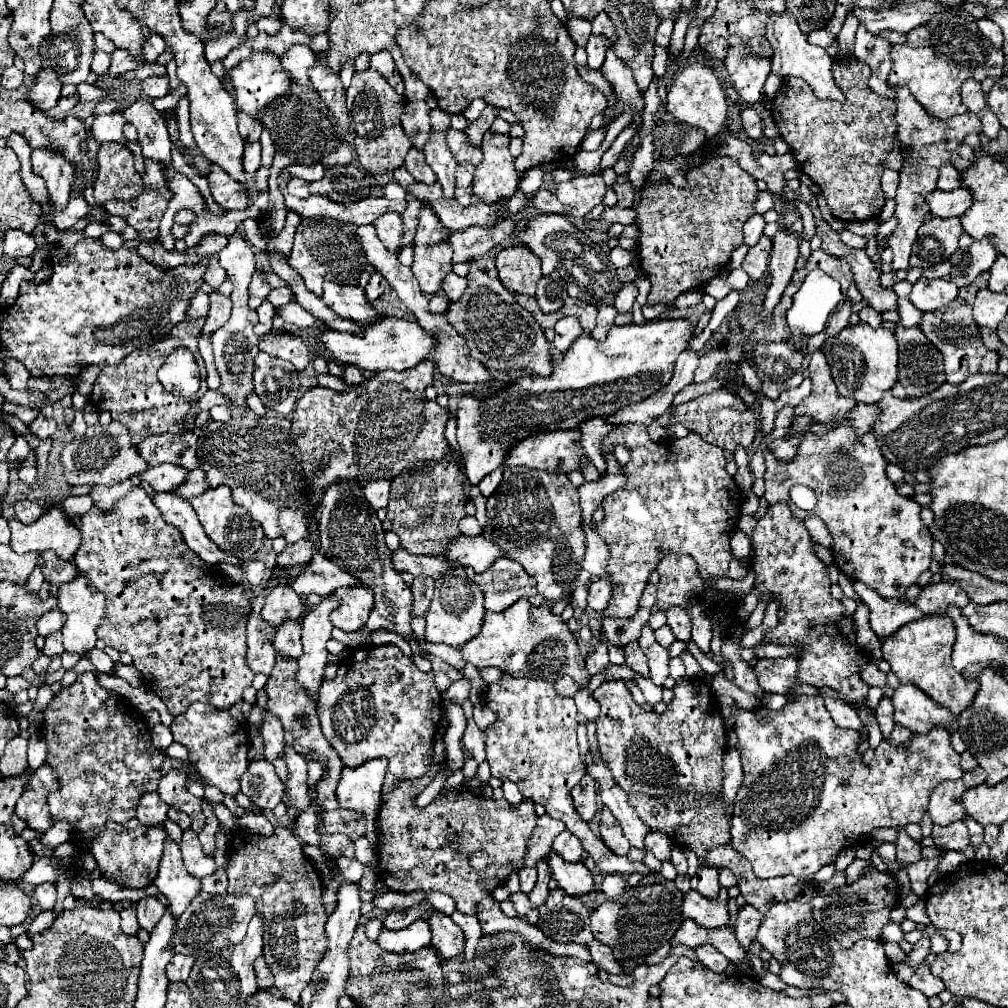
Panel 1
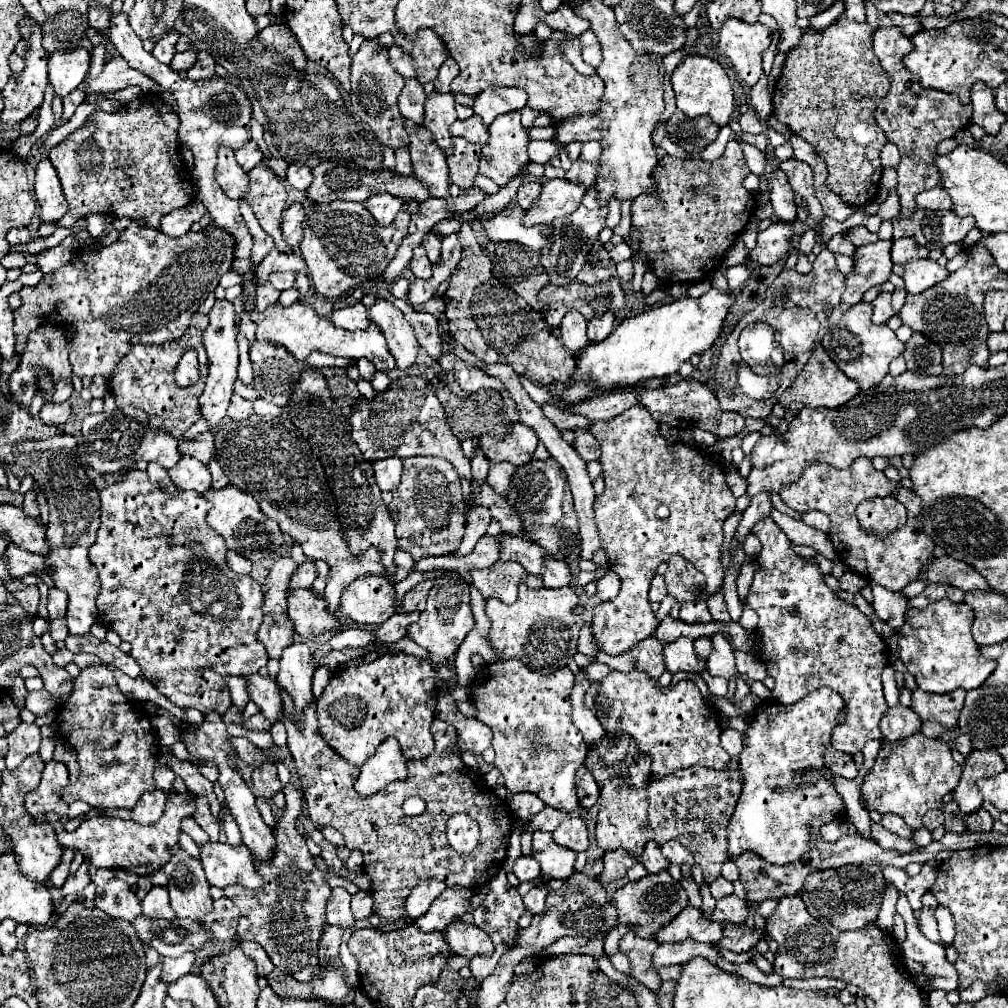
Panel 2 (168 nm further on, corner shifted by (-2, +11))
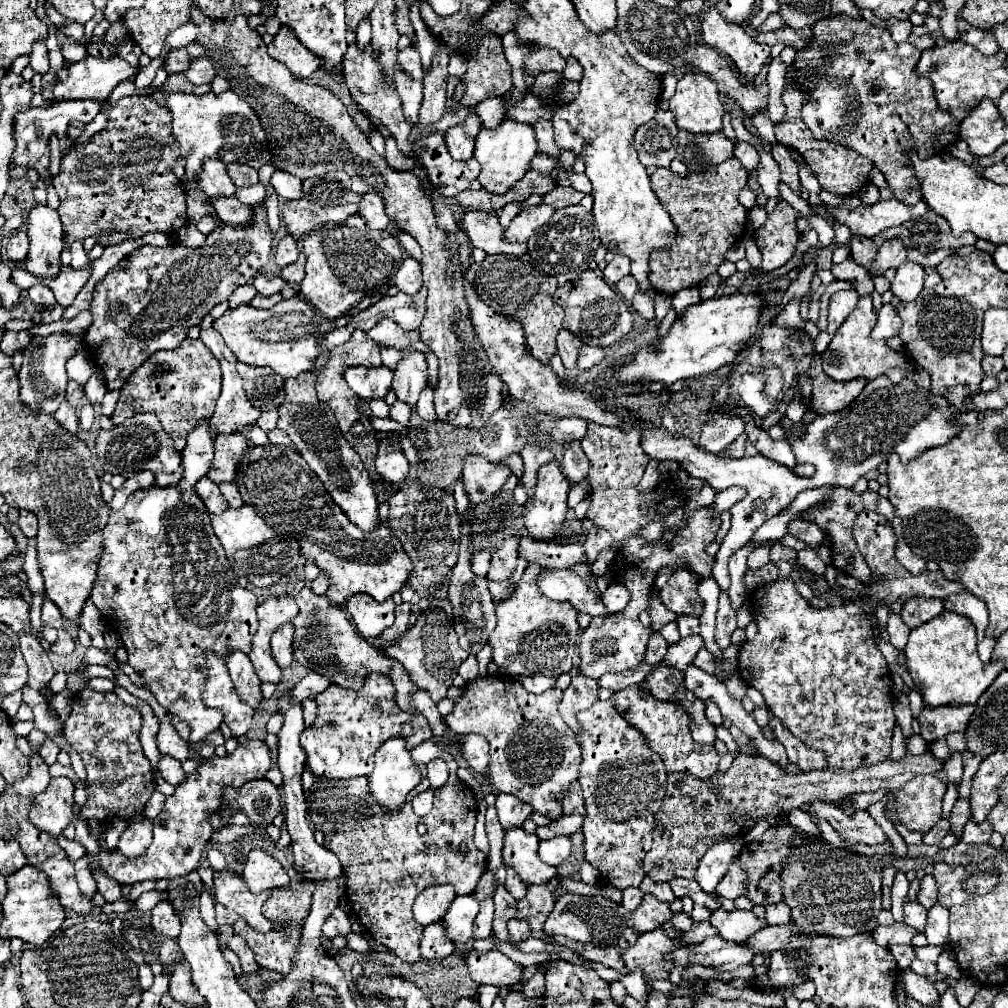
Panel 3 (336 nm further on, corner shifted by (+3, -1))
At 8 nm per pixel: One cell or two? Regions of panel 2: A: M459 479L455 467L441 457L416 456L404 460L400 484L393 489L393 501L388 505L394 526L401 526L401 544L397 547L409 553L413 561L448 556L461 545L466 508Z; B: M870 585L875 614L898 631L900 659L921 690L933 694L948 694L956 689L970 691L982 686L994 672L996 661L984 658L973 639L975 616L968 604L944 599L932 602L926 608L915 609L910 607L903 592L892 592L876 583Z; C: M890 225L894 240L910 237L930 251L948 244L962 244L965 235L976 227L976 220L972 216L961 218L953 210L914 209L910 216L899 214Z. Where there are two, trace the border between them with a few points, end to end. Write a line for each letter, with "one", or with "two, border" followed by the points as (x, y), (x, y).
A: one
B: two, border (910, 607), (906, 611), (905, 623), (897, 630)
C: one

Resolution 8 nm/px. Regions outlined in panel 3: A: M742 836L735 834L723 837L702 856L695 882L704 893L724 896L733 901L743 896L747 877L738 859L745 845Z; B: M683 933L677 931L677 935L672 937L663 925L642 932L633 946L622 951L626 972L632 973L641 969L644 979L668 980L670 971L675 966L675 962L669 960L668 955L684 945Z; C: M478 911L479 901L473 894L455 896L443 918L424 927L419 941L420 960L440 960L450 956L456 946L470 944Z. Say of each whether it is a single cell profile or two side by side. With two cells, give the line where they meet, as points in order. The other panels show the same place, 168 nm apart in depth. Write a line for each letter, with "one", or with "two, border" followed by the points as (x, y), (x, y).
A: two, border (737, 857), (717, 882), (714, 893)
B: one
C: two, border (438, 922), (441, 924), (445, 935), (455, 946)

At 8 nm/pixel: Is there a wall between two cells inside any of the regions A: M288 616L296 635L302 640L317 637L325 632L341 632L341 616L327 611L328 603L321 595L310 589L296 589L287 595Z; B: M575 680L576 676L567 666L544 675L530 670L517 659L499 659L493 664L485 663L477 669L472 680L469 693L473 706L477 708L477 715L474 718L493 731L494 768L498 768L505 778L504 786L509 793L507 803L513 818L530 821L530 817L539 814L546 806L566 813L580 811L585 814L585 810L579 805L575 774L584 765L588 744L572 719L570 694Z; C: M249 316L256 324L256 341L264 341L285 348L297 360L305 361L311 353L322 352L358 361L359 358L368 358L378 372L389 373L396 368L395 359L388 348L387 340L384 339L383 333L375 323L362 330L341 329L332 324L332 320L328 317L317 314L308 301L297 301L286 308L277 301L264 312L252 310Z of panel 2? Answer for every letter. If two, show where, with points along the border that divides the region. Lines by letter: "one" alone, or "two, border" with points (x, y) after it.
A: one
B: two, border (509, 796), (512, 793), (528, 791), (535, 794), (546, 805)
C: one

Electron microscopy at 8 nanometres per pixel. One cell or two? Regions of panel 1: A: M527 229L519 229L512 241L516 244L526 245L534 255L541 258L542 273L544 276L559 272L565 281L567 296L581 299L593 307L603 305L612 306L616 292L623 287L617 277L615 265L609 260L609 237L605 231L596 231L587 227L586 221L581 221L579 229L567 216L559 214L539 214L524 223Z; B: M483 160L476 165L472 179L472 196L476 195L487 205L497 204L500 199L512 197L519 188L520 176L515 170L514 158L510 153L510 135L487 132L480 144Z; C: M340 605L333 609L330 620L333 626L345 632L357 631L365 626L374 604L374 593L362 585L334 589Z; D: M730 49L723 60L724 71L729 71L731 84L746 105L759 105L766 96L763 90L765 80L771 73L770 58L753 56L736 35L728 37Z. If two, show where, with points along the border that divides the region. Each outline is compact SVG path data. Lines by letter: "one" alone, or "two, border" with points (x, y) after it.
A: one
B: one
C: one
D: one

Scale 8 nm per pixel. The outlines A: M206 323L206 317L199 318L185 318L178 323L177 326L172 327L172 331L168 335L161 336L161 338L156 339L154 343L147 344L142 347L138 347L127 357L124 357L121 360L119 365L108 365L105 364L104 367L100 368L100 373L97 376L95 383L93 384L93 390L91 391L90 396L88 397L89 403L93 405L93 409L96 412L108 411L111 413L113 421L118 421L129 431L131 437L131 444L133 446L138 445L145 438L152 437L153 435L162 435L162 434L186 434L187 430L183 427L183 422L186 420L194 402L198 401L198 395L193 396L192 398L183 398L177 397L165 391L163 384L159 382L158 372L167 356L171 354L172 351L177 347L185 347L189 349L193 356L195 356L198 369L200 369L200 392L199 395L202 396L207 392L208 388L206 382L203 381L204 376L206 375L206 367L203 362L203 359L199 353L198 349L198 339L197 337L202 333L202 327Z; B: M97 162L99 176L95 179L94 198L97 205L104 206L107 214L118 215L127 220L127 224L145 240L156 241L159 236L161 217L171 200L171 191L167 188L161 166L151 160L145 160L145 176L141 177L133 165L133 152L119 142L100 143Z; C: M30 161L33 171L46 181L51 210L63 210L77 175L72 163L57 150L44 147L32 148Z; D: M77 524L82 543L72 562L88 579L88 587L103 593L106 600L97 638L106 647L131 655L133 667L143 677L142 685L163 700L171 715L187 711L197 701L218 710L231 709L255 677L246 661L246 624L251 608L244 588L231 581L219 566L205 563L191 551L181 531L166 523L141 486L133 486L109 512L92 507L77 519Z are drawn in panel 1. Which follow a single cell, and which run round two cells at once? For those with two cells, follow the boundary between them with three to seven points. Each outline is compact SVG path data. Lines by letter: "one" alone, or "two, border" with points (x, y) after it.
A: one
B: two, border (142, 177), (143, 191), (135, 198), (130, 201), (109, 200), (104, 206)
C: one
D: one

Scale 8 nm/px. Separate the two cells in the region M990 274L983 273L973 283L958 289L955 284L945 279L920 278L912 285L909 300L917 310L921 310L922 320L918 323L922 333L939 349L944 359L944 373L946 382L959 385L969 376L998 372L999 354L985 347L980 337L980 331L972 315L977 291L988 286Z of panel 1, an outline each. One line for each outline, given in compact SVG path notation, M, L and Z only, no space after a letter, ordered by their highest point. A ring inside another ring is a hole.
M989 272L979 275L973 283L959 289L957 299L954 299L949 307L939 311L924 312L921 323L918 323L922 333L925 333L925 337L943 355L946 382L950 385L959 385L971 375L998 372L1000 356L985 347L978 325L972 315L972 305L974 305L977 291L988 286L989 277Z
M920 278L912 285L909 300L917 310L933 312L947 308L957 299L959 289L951 281L945 279Z

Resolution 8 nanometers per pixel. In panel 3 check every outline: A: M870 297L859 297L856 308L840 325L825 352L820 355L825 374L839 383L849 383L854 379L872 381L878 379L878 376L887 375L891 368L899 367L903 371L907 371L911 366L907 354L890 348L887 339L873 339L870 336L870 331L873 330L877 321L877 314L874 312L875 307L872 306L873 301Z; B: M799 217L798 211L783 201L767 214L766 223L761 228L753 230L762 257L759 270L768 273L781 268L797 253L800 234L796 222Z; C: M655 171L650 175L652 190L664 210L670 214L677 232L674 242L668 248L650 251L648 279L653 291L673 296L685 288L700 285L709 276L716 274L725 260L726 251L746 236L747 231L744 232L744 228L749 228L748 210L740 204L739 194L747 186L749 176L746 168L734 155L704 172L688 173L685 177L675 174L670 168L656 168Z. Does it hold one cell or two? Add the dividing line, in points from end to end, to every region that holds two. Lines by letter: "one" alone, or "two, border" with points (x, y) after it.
A: one
B: one
C: one

